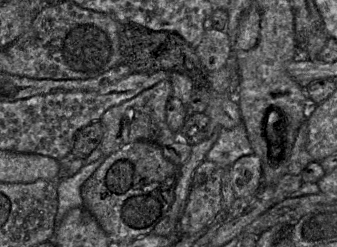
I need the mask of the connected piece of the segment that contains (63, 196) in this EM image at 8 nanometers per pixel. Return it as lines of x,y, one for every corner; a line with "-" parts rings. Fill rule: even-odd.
101,156
97,161
83,165
74,176
57,182
58,210
55,217
55,229
69,210
83,206
81,188
106,158

